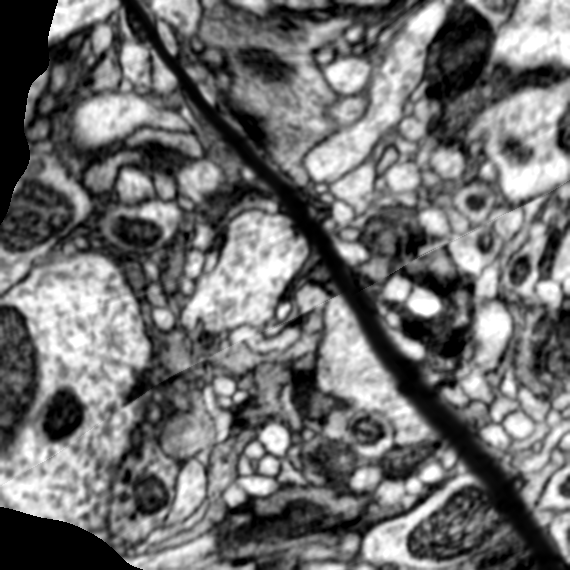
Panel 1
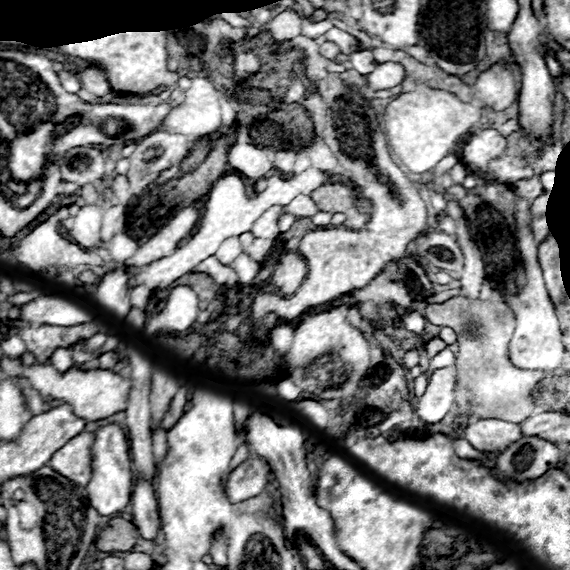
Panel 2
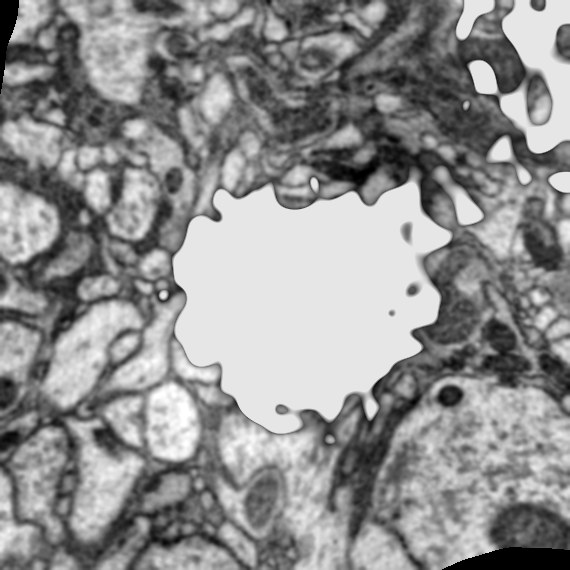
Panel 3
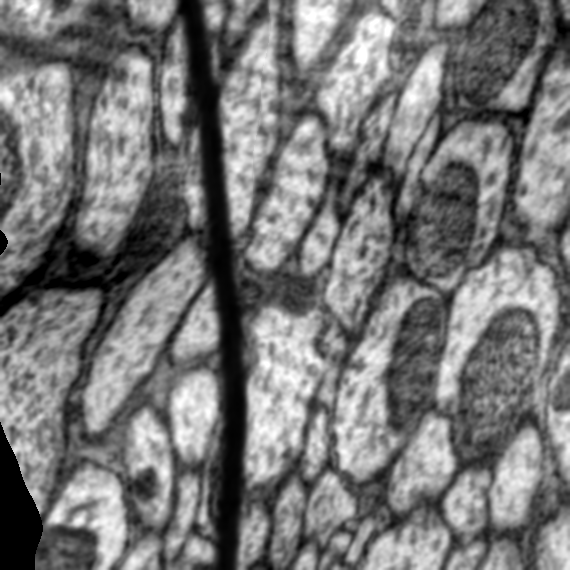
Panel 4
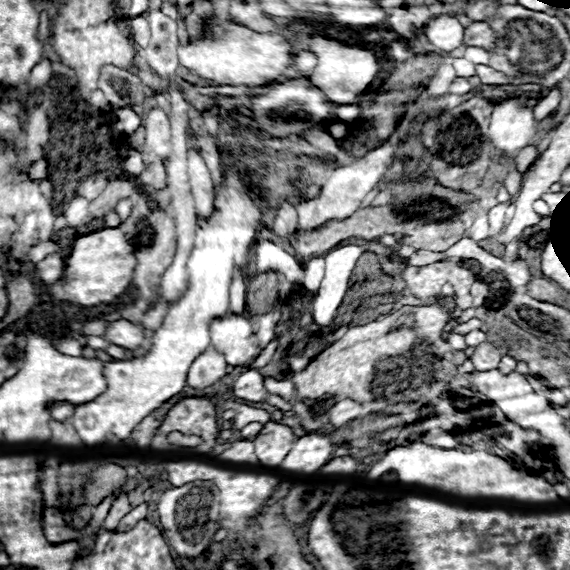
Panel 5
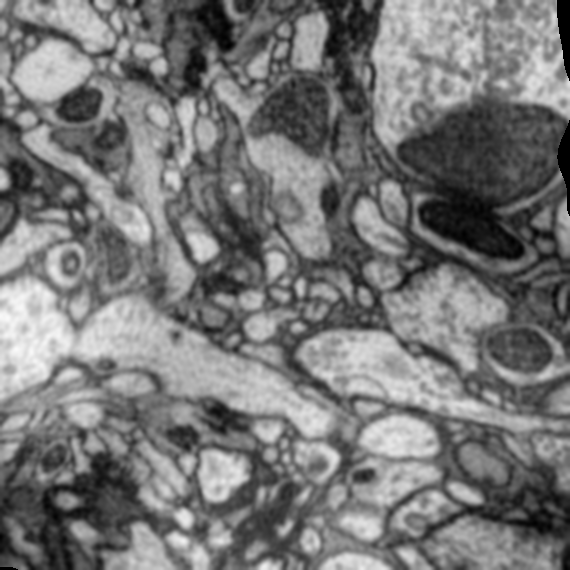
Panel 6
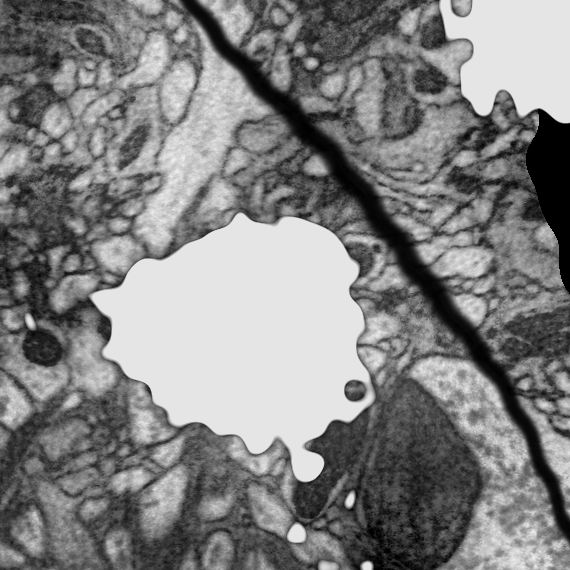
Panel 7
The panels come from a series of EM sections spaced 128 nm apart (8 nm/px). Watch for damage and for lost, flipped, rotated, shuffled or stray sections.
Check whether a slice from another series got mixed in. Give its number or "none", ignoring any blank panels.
4

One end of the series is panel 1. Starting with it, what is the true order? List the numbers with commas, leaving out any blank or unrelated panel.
1, 2, 3, 5, 6, 7

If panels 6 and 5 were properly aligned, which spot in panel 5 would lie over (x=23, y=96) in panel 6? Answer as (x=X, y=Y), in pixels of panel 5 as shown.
(x=498, y=90)

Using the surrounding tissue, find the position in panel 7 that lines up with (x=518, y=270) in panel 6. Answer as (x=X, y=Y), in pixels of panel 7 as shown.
(x=291, y=493)

